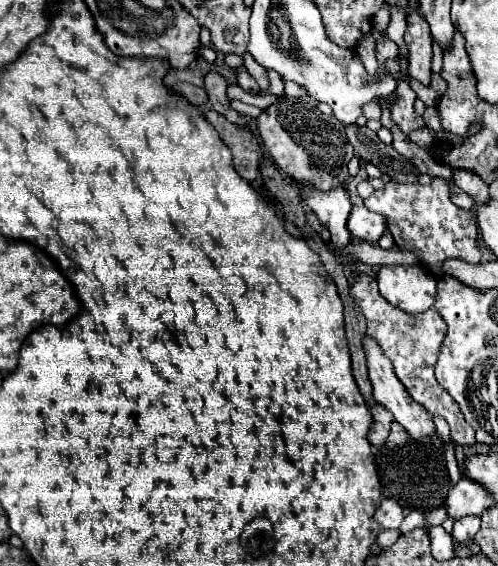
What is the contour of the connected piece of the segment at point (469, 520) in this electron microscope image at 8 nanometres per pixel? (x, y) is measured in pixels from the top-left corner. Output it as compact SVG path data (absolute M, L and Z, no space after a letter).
M479 515L461 517L459 521L455 521L451 535L453 535L453 539L457 543L469 543L469 541L473 541L475 533L479 531L479 525L481 525L481 517Z

